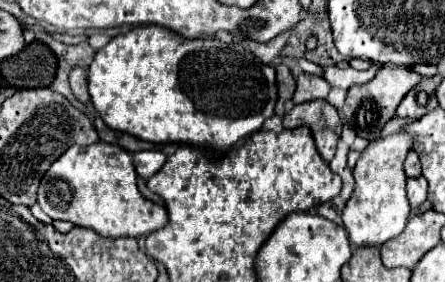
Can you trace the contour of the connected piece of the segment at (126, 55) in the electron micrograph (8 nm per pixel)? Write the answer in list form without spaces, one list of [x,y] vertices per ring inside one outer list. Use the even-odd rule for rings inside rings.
[[[140,25],[140,27],[130,29],[128,33],[116,35],[114,39],[110,39],[110,43],[106,47],[96,51],[96,55],[88,67],[88,91],[90,91],[94,109],[98,111],[98,115],[104,119],[104,123],[110,129],[130,133],[130,135],[150,141],[150,143],[174,143],[174,141],[190,143],[196,147],[212,149],[214,153],[220,155],[220,153],[228,151],[232,145],[236,145],[238,141],[250,137],[254,131],[260,131],[264,121],[274,115],[274,105],[276,105],[276,97],[278,97],[274,77],[276,77],[276,71],[272,67],[264,65],[262,61],[258,61],[252,53],[246,53],[246,49],[240,43],[224,43],[218,39],[184,39],[178,33],[174,33],[166,27],[160,27],[160,25]]]

